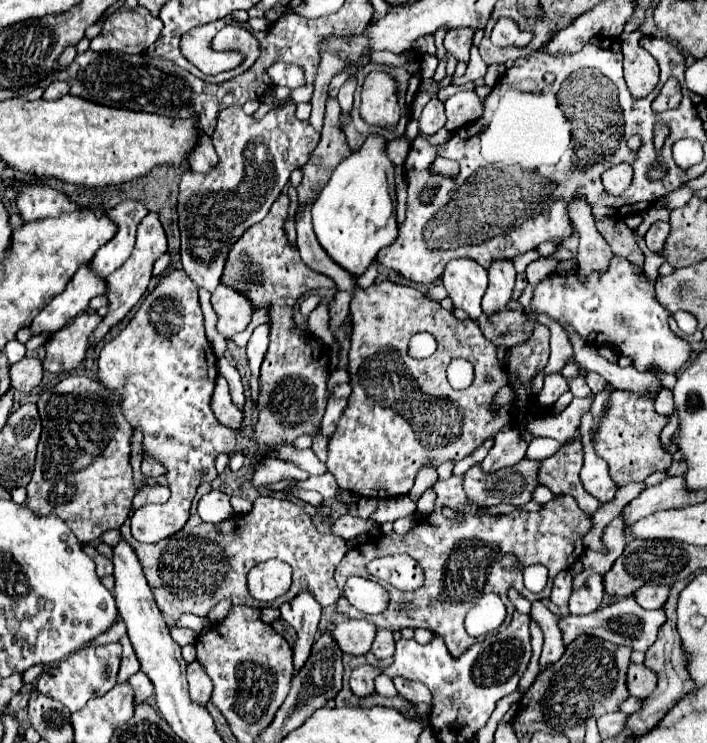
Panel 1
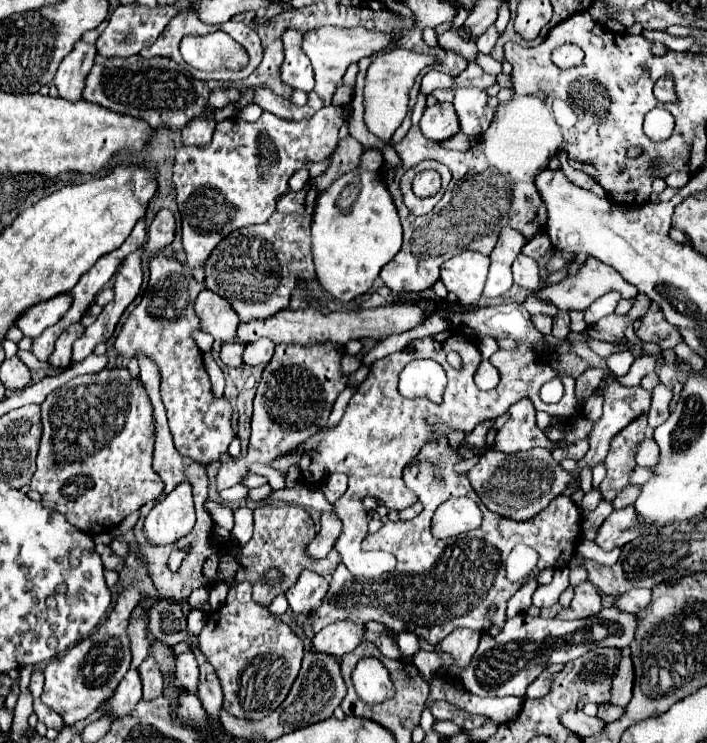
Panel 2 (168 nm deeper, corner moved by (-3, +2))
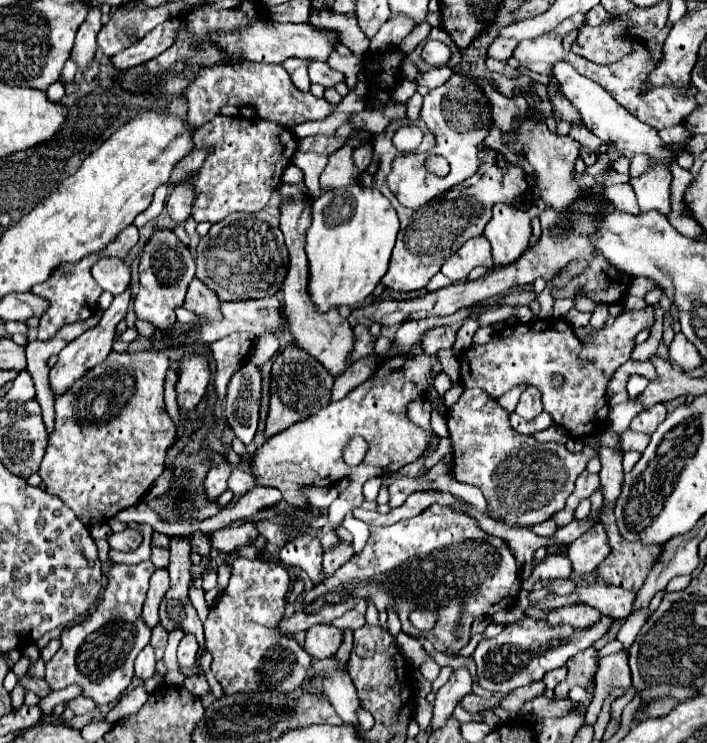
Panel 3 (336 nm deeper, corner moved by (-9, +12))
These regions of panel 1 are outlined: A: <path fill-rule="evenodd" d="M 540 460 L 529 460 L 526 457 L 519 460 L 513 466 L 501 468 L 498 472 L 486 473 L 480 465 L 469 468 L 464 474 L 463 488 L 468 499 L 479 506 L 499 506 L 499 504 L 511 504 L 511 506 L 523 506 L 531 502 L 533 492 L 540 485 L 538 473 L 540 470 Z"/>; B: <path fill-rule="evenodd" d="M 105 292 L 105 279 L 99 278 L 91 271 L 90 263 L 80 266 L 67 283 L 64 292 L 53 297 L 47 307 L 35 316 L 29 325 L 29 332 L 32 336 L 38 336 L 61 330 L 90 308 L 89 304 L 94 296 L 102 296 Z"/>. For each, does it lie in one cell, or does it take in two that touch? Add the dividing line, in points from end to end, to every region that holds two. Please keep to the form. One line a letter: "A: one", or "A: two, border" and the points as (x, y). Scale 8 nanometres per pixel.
A: one
B: one

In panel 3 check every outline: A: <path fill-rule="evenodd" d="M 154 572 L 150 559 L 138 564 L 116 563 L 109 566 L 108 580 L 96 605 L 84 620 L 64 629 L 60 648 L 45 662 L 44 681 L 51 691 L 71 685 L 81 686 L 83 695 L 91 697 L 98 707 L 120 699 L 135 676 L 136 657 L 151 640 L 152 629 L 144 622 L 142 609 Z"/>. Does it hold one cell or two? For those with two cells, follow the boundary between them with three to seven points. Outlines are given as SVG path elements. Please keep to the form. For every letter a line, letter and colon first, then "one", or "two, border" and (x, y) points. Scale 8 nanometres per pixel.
A: one

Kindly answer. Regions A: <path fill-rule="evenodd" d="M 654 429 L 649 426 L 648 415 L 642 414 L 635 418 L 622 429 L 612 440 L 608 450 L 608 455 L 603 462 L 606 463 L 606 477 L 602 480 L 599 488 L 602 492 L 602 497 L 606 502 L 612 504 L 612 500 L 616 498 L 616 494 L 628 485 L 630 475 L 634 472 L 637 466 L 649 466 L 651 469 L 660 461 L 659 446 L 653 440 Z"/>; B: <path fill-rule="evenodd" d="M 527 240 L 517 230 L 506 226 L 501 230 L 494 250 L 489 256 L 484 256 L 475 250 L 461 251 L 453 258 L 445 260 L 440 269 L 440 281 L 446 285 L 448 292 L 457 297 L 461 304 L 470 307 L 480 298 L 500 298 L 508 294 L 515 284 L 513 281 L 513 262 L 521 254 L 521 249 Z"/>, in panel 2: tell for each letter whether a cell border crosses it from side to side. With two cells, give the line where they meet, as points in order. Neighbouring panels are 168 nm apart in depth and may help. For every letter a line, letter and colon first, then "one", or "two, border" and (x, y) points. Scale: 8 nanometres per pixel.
A: two, border (652, 439), (647, 438), (637, 448), (635, 453), (635, 463), (637, 465)
B: two, border (490, 257), (482, 289), (483, 296)

